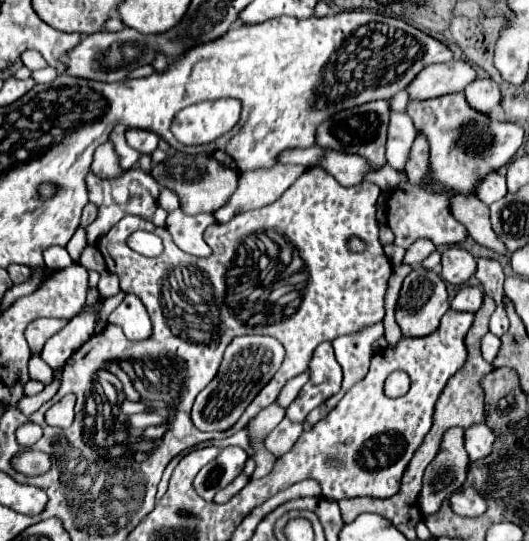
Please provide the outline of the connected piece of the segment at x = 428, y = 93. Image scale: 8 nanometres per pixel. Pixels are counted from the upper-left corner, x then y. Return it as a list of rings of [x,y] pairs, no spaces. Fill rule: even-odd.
[[[466,61],[434,63],[424,67],[416,79],[406,87],[412,101],[424,101],[448,93],[464,91],[464,87],[476,79],[476,71]]]

